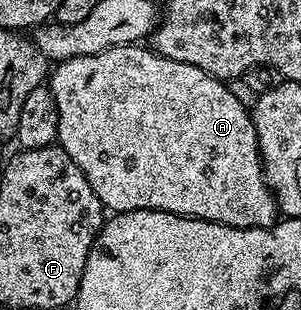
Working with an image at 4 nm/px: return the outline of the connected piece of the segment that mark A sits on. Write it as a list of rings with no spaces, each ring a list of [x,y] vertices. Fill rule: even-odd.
[[[143,45],[115,46],[106,52],[98,52],[90,56],[68,58],[59,63],[51,71],[50,89],[58,104],[58,145],[64,150],[74,164],[84,174],[90,188],[98,196],[98,200],[112,212],[126,210],[146,210],[155,208],[166,210],[171,214],[182,214],[190,218],[201,218],[207,222],[217,222],[227,226],[271,226],[277,221],[278,207],[276,196],[264,181],[264,163],[260,161],[260,145],[252,116],[247,105],[240,103],[240,98],[232,90],[227,90],[225,83],[208,74],[202,68],[194,68],[190,64],[182,64],[178,60],[170,60],[155,52],[144,54]]]

